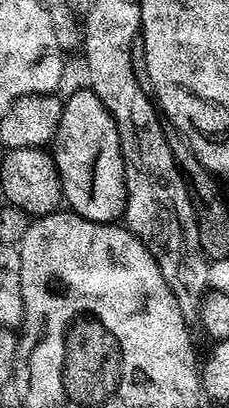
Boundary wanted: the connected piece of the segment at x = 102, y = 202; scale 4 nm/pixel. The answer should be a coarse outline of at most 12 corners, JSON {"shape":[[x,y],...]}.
{"shape":[[93,90],[63,99],[51,156],[64,202],[123,219],[118,128]]}

